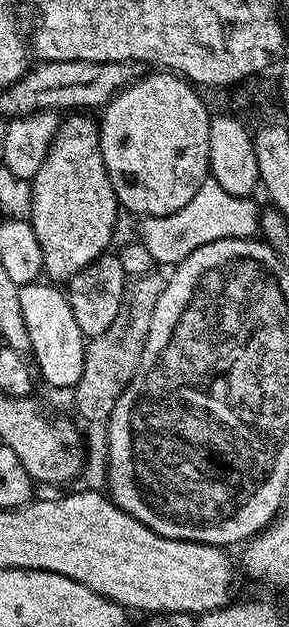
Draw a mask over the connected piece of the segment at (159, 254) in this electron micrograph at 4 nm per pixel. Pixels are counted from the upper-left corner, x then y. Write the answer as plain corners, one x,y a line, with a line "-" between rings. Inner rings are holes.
210,176
205,183
179,208
179,212
171,212
167,216
144,216
137,226
136,237
153,257
154,263
176,267
178,262
191,256
195,248
203,248
203,244
211,244
215,240
228,238
253,238
258,233
260,224
259,206
253,203
252,197
231,195
221,188

